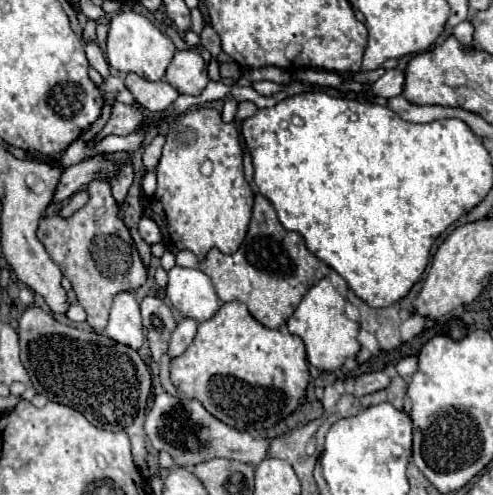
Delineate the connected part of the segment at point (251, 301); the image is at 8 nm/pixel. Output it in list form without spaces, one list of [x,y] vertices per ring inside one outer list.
[[[261,194],[255,196],[253,218],[241,248],[229,256],[213,248],[201,270],[211,278],[221,302],[243,302],[251,316],[267,328],[285,326],[309,288],[331,274],[331,268],[307,250],[297,232],[289,232],[279,224],[273,206]]]

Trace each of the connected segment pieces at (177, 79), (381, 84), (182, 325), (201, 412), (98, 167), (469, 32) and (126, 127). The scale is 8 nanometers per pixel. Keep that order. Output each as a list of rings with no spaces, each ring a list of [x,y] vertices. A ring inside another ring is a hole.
[[[191,50],[175,52],[165,76],[169,84],[177,88],[179,94],[189,94],[189,96],[199,96],[209,84],[207,62],[197,52]]]
[[[387,70],[371,88],[371,92],[375,96],[383,96],[383,98],[393,98],[403,94],[403,84],[405,84],[405,74],[401,70]]]
[[[185,318],[185,320],[181,320],[177,324],[177,328],[173,332],[173,340],[169,344],[169,358],[171,360],[177,358],[177,356],[181,356],[191,346],[191,342],[195,338],[195,332],[197,332],[197,322],[195,320]]]
[[[161,392],[155,396],[153,408],[145,420],[145,432],[151,446],[157,452],[167,452],[173,458],[173,462],[183,468],[193,468],[213,458],[237,460],[243,464],[257,466],[269,456],[269,446],[271,446],[271,440],[267,438],[253,438],[245,430],[227,426],[225,422],[209,414],[199,400],[191,400],[185,396],[175,398],[167,392]],[[167,420],[171,420],[171,424],[167,424]]]
[[[95,156],[93,160],[85,160],[85,162],[79,162],[75,166],[69,166],[61,174],[61,180],[59,180],[55,194],[53,194],[53,202],[67,200],[71,194],[85,188],[91,180],[107,178],[107,176],[115,174],[117,168],[119,168],[119,164],[111,164],[107,160],[101,160],[99,156]]]
[[[465,20],[465,22],[461,22],[461,24],[457,24],[455,28],[453,28],[453,36],[465,46],[465,48],[471,48],[471,44],[473,44],[473,26]]]
[[[115,102],[115,104],[113,104],[113,114],[111,114],[109,122],[107,122],[105,128],[95,136],[95,140],[105,138],[107,134],[127,136],[127,134],[131,134],[131,132],[137,130],[137,126],[141,124],[141,120],[143,120],[143,116],[141,116],[141,112],[139,112],[135,106]]]

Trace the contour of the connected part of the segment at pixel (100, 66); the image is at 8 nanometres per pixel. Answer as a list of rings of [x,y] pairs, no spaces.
[[[97,42],[87,44],[87,46],[85,46],[85,52],[87,52],[87,60],[89,60],[89,64],[91,64],[91,66],[93,66],[93,68],[107,80],[107,76],[109,76],[109,64],[107,64],[107,60],[105,60],[101,48],[97,46]]]

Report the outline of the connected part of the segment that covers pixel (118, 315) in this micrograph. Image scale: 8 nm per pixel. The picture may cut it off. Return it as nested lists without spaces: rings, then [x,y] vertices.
[[[131,290],[115,294],[109,324],[105,328],[105,336],[113,338],[121,344],[127,344],[135,350],[141,348],[141,344],[143,344],[141,312],[139,312],[139,304]]]

